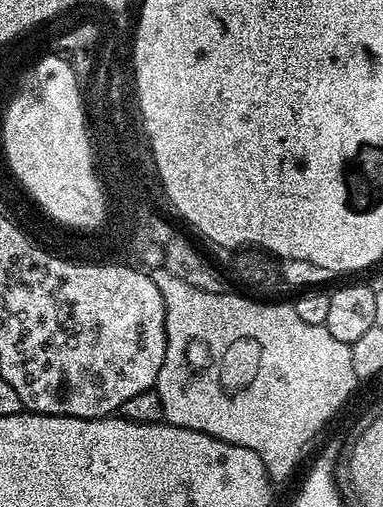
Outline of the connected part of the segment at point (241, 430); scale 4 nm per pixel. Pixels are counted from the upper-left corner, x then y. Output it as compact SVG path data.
M165 268L152 270L151 276L155 287L159 287L165 304L167 347L165 348L163 367L159 371L155 386L156 393L162 401L164 420L175 427L206 433L223 443L247 447L251 451L255 451L255 455L261 457L265 468L269 471L270 478L274 482L287 480L292 475L293 468L300 463L301 452L307 447L310 448L311 442L314 440L316 432L322 427L322 421L325 417L334 416L338 412L337 408L352 395L353 388L358 388L359 382L355 375L355 367L351 367L350 345L335 339L335 335L331 335L331 331L327 331L325 325L307 323L303 319L299 319L299 315L293 310L292 304L268 305L265 301L252 301L249 297L240 297L239 294L228 293L228 291L212 293L200 287L191 287L191 283L183 283L183 279L175 279L175 275L171 275L171 271L167 271Z

